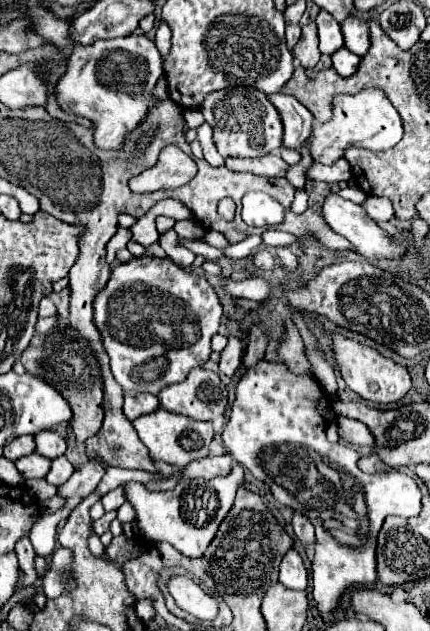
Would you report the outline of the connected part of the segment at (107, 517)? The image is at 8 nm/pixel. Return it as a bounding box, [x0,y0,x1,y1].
[92,510,116,534]

